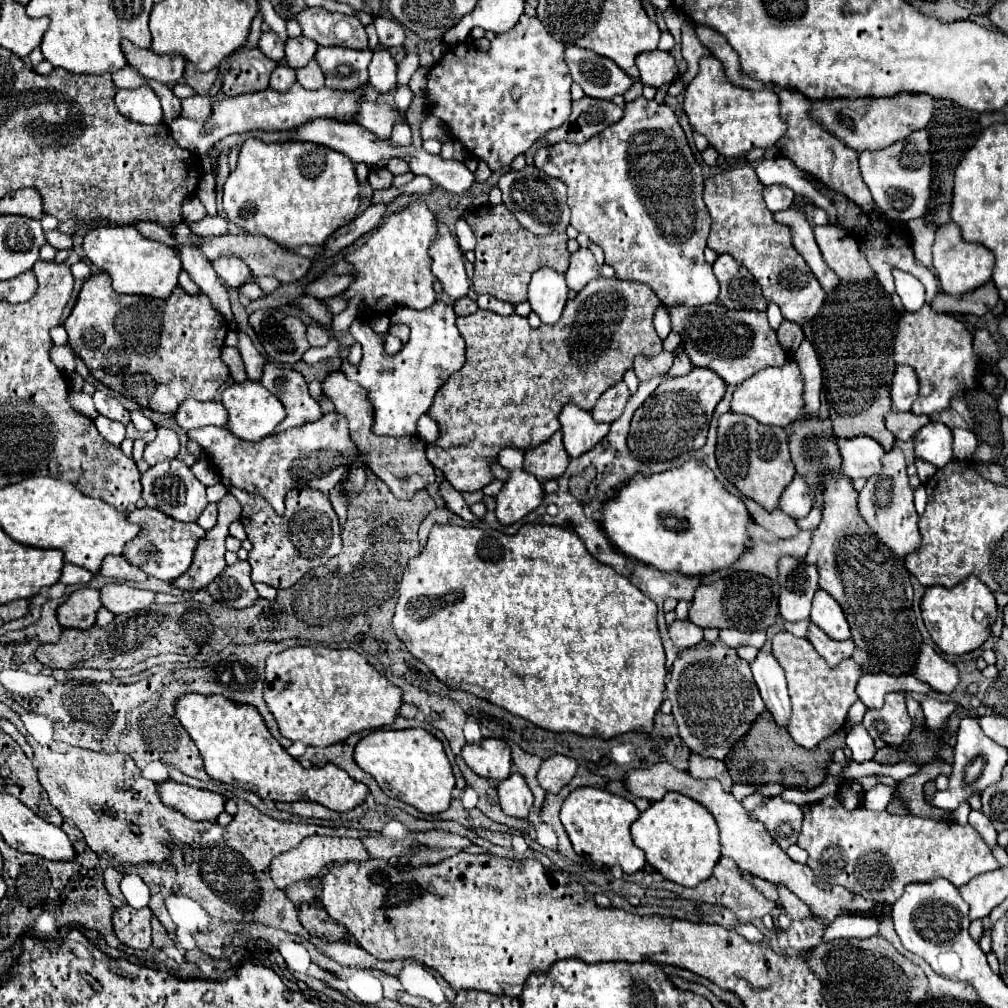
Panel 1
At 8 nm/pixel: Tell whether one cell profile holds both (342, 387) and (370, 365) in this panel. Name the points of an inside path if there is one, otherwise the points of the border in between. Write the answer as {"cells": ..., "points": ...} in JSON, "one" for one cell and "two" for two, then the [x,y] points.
{"cells":"two","points":[[340,371],[343,371],[343,374],[346,374],[349,380],[367,389],[374,408],[373,432],[376,432],[378,435],[397,438],[411,435]]}

